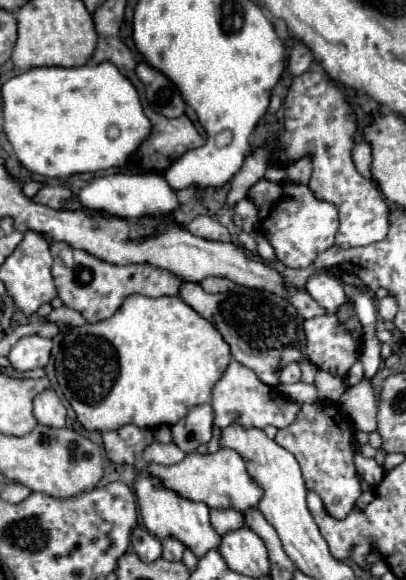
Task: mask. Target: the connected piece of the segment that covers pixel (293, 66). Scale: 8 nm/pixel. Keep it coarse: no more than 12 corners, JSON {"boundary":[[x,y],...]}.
{"boundary":[[305,45],[289,53],[291,75],[305,73],[313,63],[313,53]]}

